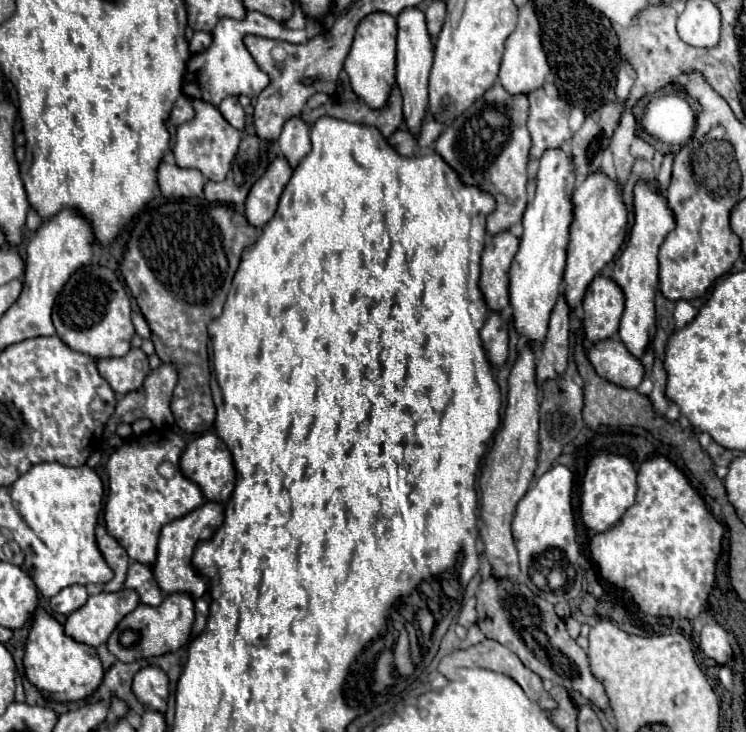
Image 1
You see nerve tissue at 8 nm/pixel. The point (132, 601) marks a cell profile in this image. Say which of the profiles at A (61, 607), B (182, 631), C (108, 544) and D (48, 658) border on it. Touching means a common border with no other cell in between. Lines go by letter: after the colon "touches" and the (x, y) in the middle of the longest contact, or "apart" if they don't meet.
A: touches (79, 607)
B: touches (121, 620)
C: touches (112, 591)
D: touches (77, 640)

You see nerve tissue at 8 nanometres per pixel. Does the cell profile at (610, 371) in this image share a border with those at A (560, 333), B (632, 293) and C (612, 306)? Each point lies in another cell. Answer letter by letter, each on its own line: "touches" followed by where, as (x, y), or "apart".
A: apart
B: touches (627, 348)
C: touches (602, 340)

